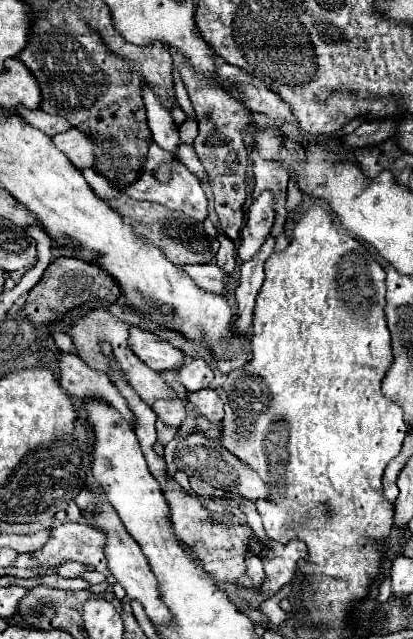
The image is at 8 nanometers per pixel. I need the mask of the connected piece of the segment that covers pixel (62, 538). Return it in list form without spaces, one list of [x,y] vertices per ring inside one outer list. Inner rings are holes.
[[[85,522],[79,524],[59,524],[51,528],[53,536],[47,546],[33,554],[37,566],[33,566],[33,576],[45,576],[41,568],[59,568],[61,564],[75,560],[81,564],[93,566],[97,572],[109,576],[107,562],[105,562],[105,538],[99,530],[87,526]]]

